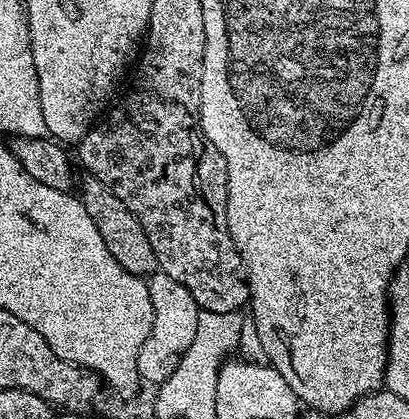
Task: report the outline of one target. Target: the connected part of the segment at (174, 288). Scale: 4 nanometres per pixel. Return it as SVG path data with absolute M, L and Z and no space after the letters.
M162 271L152 274L147 286L153 304L153 326L141 346L141 352L137 354L137 372L141 381L159 386L174 372L181 355L194 339L200 307L179 281Z

